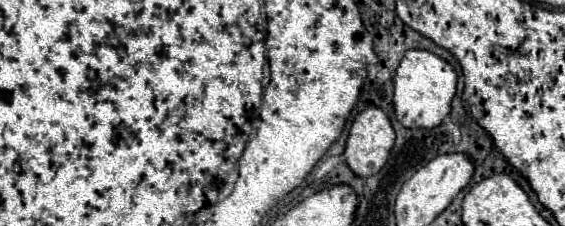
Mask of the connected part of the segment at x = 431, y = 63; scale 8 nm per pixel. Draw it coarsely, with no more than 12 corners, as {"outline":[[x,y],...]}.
{"outline":[[410,49],[394,77],[396,119],[438,127],[458,75],[448,61]]}

